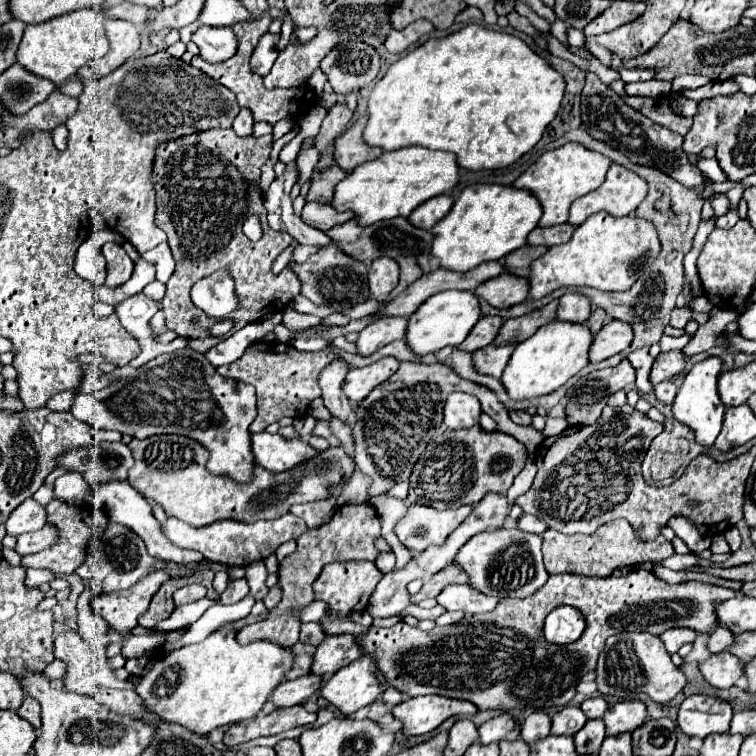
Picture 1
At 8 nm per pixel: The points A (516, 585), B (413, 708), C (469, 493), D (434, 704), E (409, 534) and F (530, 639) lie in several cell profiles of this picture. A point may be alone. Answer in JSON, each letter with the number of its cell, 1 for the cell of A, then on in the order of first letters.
{"A":1,"B":2,"C":3,"D":2,"E":4,"F":5}

